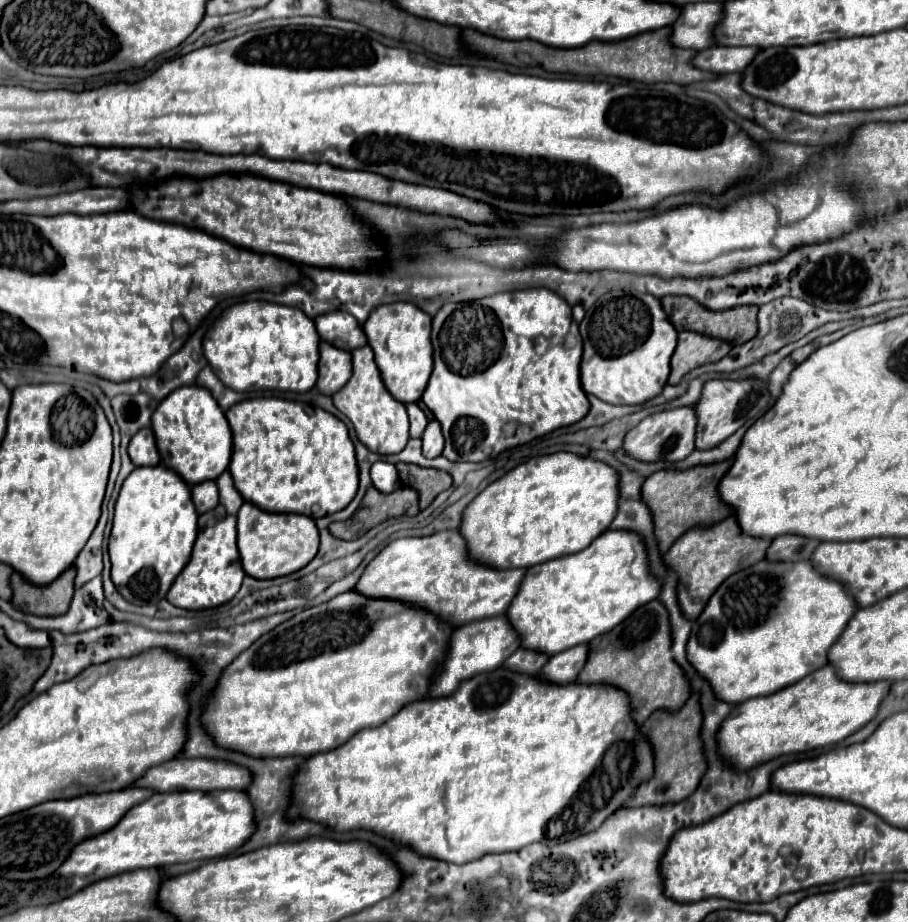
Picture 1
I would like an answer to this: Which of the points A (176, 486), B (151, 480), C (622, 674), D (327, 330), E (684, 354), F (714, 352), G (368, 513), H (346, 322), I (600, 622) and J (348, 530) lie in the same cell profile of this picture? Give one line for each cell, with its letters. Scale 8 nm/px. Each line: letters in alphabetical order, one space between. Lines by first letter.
A B
C
D H
E F
G J
I

